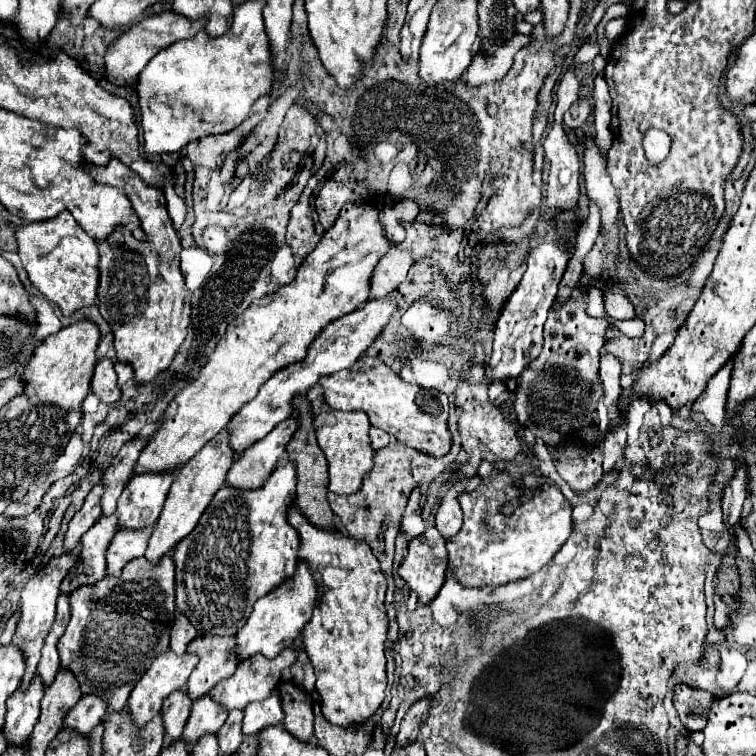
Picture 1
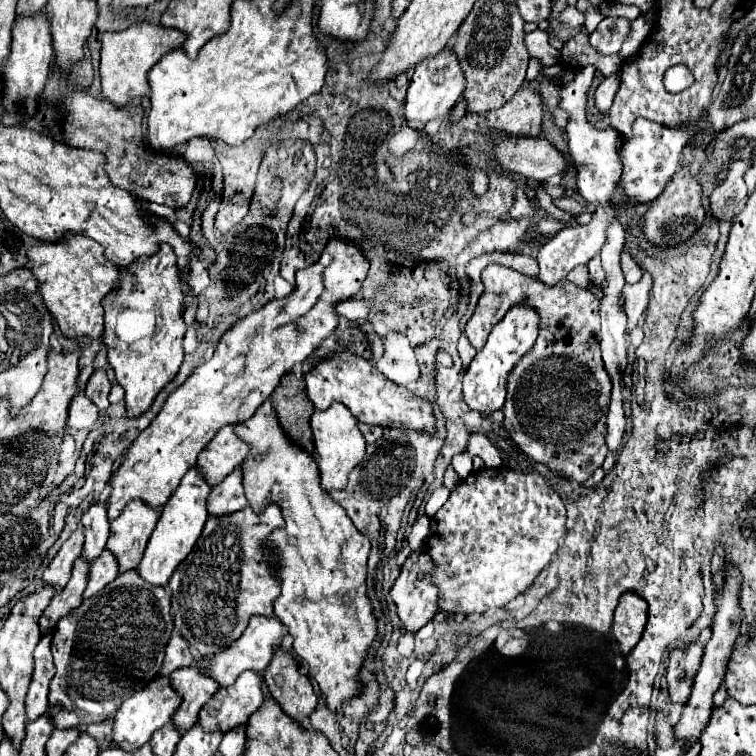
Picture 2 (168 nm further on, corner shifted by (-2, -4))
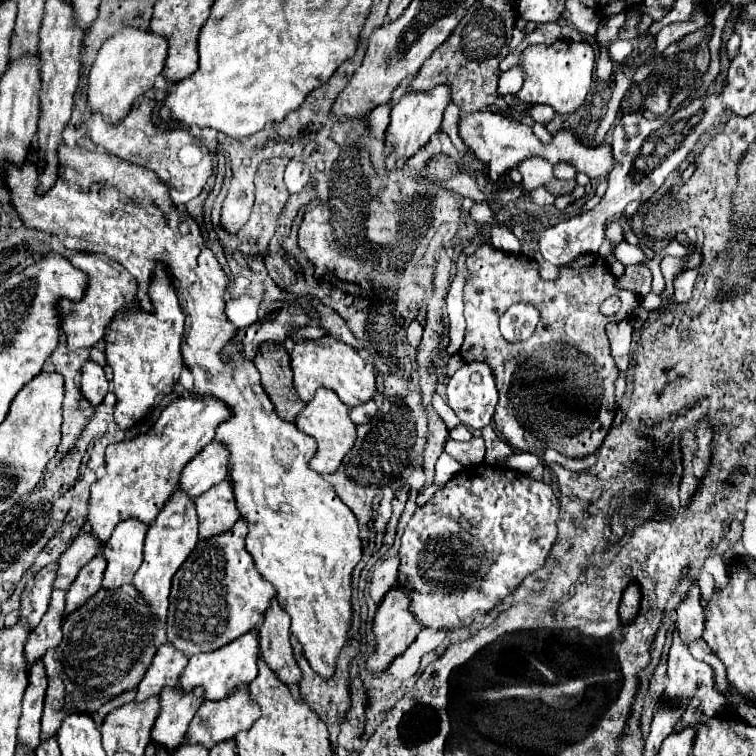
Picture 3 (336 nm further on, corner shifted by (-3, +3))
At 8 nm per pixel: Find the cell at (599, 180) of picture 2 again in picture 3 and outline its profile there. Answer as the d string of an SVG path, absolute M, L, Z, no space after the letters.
M559 40L551 46L537 44L537 46L527 46L519 64L525 70L525 82L523 88L517 94L507 94L505 102L511 104L513 100L521 102L545 102L555 108L559 114L571 114L583 102L587 100L591 86L593 86L593 68L595 68L595 52L589 42L569 42L569 40Z

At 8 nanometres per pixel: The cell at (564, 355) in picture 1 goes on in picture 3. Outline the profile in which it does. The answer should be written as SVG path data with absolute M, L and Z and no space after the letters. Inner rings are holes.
M489 244L479 246L471 256L467 256L467 268L473 278L469 278L463 292L467 330L461 354L467 362L481 360L493 368L499 390L499 404L493 416L497 430L507 438L509 444L513 444L513 448L531 454L541 454L543 444L547 448L555 448L559 454L569 458L585 458L595 454L613 424L613 382L619 374L611 358L605 326L625 316L633 316L635 308L639 306L639 296L629 290L619 290L615 286L615 276L609 272L605 258L599 254L579 256L575 262L563 266L561 276L555 282L547 282L539 276L539 264L533 258L523 254L507 254L495 250ZM609 296L621 298L621 310L615 316L601 314L601 304ZM519 302L533 304L541 314L541 322L537 324L535 336L531 336L527 342L507 344L499 334L499 318L511 305Z

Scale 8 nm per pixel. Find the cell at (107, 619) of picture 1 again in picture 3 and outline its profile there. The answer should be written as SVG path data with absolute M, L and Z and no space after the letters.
M99 552L87 566L81 568L79 576L67 590L65 616L69 616L63 622L63 642L43 656L49 686L41 718L41 740L51 738L69 714L93 714L115 696L135 690L141 682L141 676L145 676L153 654L157 652L153 632L159 628L161 622L149 612L145 600L139 596L135 586L123 586L113 594L101 588L103 572L105 556L101 556Z

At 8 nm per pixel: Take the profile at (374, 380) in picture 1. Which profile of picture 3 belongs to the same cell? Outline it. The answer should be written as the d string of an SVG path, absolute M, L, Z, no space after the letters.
M333 336L297 342L291 352L291 368L295 376L295 388L303 402L313 400L313 392L317 392L317 388L331 388L341 398L341 402L345 402L349 408L355 408L373 400L379 392L379 382L377 376L373 376L373 366L365 362L357 350Z

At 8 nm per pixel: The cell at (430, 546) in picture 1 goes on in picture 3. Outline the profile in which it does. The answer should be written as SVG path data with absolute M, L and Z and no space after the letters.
M395 586L387 592L377 610L373 632L377 650L367 662L367 668L371 672L381 672L395 656L403 654L421 632L421 624L417 624L409 612L409 586L405 586L405 592Z

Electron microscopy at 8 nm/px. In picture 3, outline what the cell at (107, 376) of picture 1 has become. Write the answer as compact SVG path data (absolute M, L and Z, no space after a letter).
M89 360L89 362L83 366L81 374L83 374L83 378L81 378L81 382L79 382L79 390L83 392L83 396L85 396L93 406L99 406L99 404L103 402L107 390L109 390L109 382L107 382L107 378L105 378L103 368L101 368L97 362Z

